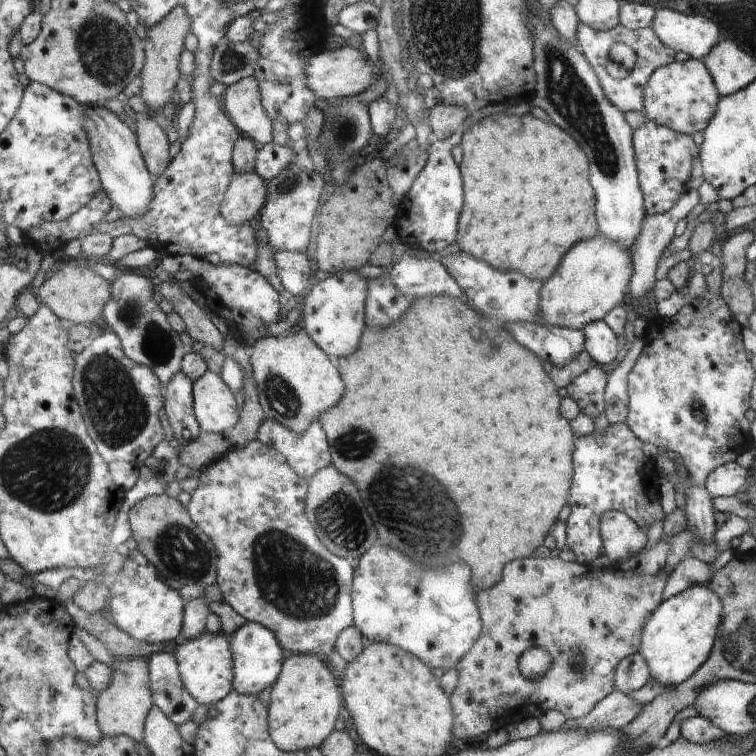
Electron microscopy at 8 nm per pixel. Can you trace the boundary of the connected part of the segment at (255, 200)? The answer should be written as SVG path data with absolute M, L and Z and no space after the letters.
M254 171L238 173L225 193L221 214L230 223L242 225L247 220L257 223L267 203L268 185L266 180Z

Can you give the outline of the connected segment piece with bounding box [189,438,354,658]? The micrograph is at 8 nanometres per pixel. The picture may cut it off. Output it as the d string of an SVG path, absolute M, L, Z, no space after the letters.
M257 438L253 441L248 441L248 444L243 447L231 448L220 457L216 462L204 468L199 474L201 483L198 490L192 493L193 499L189 504L190 514L193 519L205 530L207 535L210 535L218 549L218 554L222 554L222 562L218 561L218 586L223 594L225 602L230 604L232 608L243 616L248 621L256 621L262 626L269 627L275 635L277 641L290 652L302 654L315 654L318 657L327 658L328 655L335 649L338 636L352 624L352 566L344 560L338 558L334 554L330 554L316 536L313 526L306 518L305 500L308 490L309 481L299 475L297 471L289 465L289 461L281 452L278 452L274 447L266 445Z

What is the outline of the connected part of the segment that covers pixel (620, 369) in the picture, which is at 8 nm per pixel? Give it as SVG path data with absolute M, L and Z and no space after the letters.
M645 337L636 339L627 347L623 360L618 360L608 368L608 388L605 389L605 414L611 424L624 423L629 411L627 378L636 359L646 345Z

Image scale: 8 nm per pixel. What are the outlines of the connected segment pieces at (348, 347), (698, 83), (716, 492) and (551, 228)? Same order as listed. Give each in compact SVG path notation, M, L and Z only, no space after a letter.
M341 270L332 276L326 276L323 280L317 280L310 294L302 298L304 330L327 355L338 358L358 350L358 342L364 336L367 327L365 304L368 300L368 290L368 279L358 271Z
M703 59L673 62L668 66L658 67L644 86L643 95L642 112L648 120L691 136L708 128L709 122L716 116L717 105L722 97Z
M727 462L718 468L715 468L709 474L709 478L704 482L709 495L714 497L731 497L738 494L745 486L746 469L736 462Z
M506 114L489 115L463 132L460 146L464 196L456 249L485 260L501 271L518 269L526 278L544 282L553 276L564 254L576 242L593 239L600 232L597 216L594 216L595 190L588 182L589 157L576 139L558 130L556 124L526 114L520 118L514 116L514 120Z

